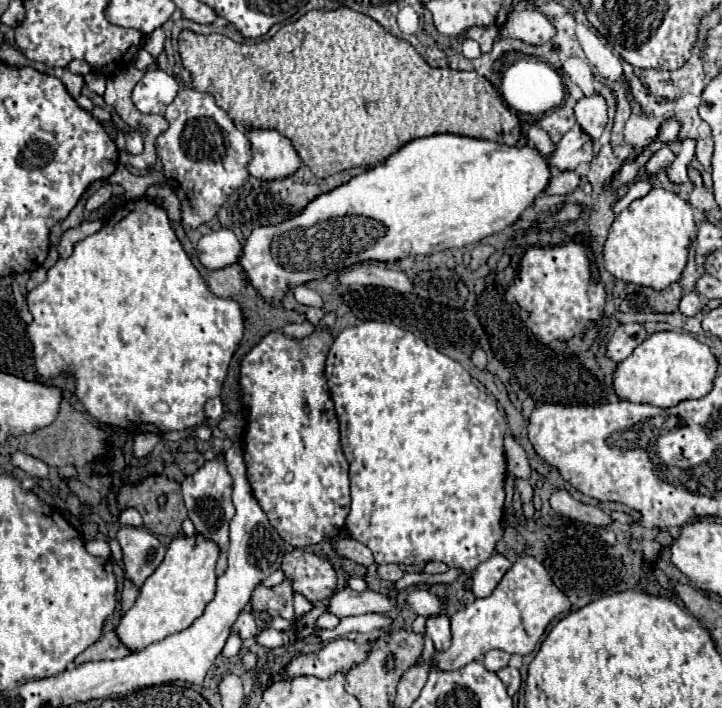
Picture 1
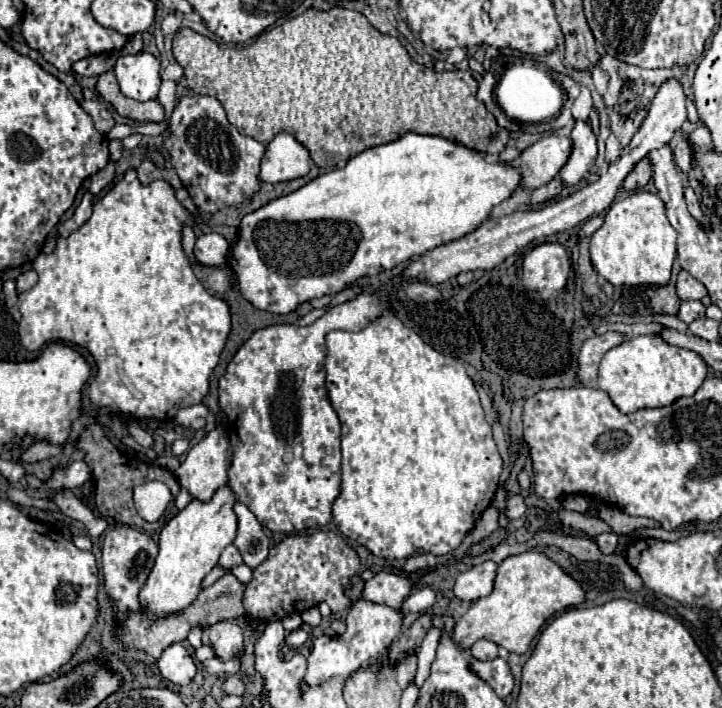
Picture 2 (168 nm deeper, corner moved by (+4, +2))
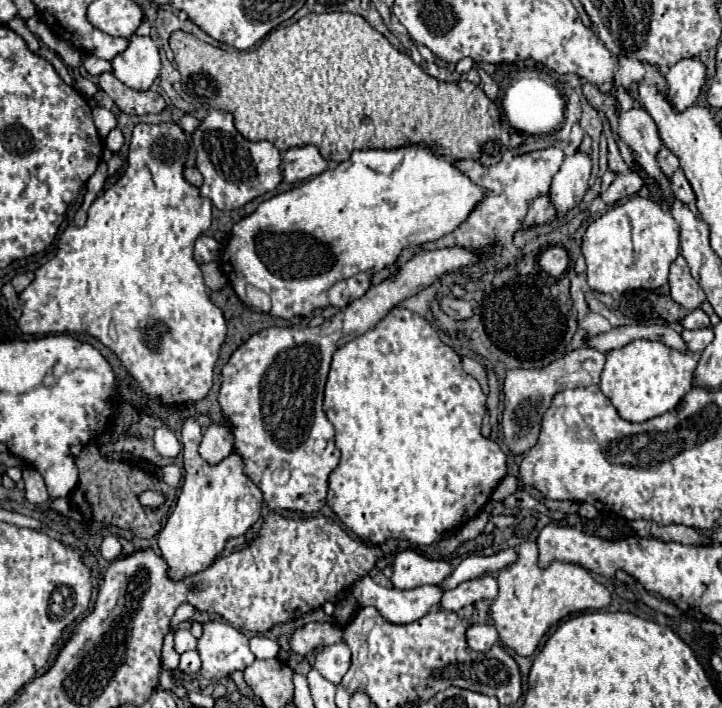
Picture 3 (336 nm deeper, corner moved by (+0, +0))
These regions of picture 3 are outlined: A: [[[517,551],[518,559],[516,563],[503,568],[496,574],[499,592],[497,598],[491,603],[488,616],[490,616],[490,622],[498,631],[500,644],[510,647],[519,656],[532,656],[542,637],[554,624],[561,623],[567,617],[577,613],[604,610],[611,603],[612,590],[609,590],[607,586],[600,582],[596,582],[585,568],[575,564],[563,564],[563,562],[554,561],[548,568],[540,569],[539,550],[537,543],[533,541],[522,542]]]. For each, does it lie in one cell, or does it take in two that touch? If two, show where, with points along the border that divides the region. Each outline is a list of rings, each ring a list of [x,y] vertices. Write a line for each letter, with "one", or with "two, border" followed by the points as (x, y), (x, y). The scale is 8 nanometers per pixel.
A: one

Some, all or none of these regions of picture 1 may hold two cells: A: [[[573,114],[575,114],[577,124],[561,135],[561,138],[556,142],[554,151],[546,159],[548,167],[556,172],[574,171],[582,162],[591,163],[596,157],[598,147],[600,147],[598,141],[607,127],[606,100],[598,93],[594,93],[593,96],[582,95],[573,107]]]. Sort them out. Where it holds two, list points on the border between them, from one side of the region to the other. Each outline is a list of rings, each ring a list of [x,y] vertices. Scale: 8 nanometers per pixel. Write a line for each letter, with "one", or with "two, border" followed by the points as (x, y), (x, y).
A: two, border (577, 122), (587, 135), (597, 148)

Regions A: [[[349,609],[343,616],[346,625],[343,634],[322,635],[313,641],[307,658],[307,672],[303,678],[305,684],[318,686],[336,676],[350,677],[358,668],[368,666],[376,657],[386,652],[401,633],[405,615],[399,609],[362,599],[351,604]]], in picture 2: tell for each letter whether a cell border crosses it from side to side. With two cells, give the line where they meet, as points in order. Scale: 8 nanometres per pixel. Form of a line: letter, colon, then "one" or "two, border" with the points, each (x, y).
A: one

